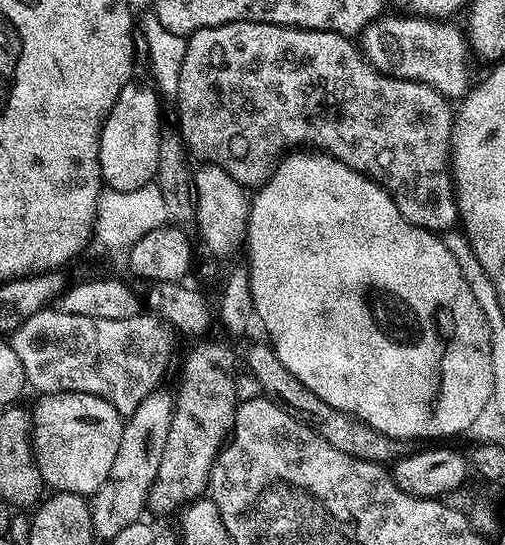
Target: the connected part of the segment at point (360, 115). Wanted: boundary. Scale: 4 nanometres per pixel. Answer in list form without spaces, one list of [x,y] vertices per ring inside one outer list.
[[[234,21],[217,27],[199,29],[186,40],[185,59],[181,62],[177,94],[177,128],[192,158],[200,157],[200,162],[221,167],[221,171],[233,175],[233,179],[237,179],[239,185],[258,187],[271,178],[271,173],[284,155],[300,147],[310,147],[315,151],[325,151],[327,156],[345,163],[345,167],[363,173],[370,181],[376,181],[381,188],[387,190],[387,194],[391,196],[393,203],[397,203],[401,215],[405,215],[409,223],[432,231],[447,231],[456,224],[459,208],[455,206],[455,187],[451,179],[451,128],[455,126],[453,105],[436,89],[420,81],[406,81],[400,77],[387,77],[378,73],[373,66],[367,64],[360,46],[352,38],[342,37],[339,33],[330,33],[324,29],[292,29],[289,25]]]

